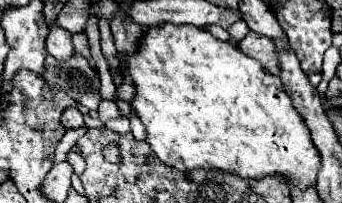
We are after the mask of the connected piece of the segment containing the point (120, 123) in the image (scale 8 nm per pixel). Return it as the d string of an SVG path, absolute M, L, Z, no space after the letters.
M119 117L117 119L107 121L105 123L105 126L108 129L110 129L116 133L122 134L122 135L125 135L125 134L131 132L130 121L125 117Z

